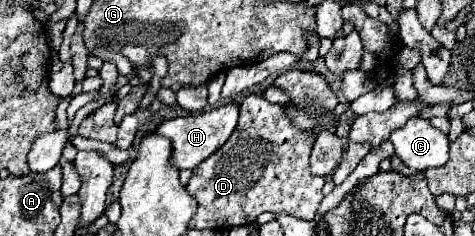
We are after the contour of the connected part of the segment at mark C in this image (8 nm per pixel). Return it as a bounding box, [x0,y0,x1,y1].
[390,118,448,170]

